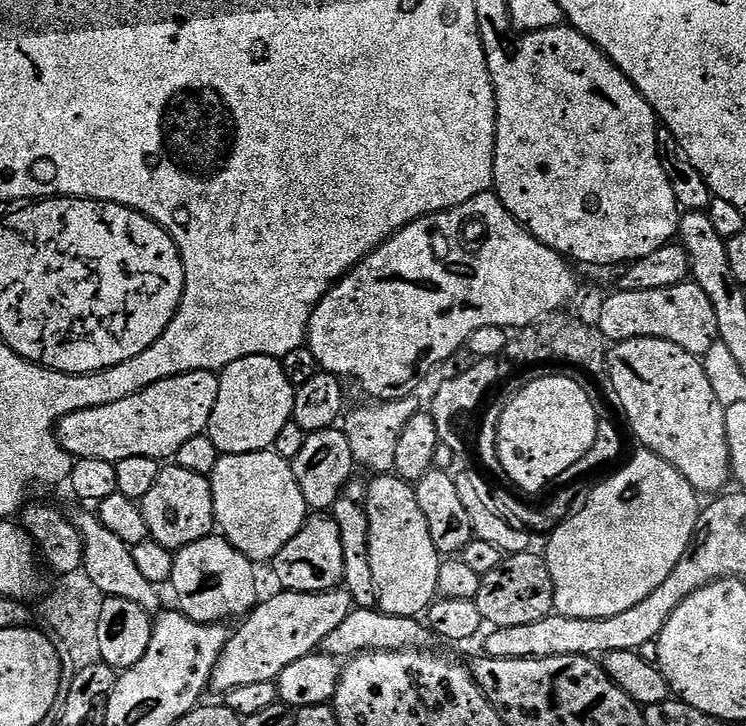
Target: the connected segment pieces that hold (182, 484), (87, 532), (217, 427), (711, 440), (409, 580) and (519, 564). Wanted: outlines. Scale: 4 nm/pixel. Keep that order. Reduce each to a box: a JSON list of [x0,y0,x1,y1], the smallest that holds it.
[[142,466,216,550],[74,510,161,614],[206,356,296,458],[606,338,730,493],[368,474,442,617],[475,550,556,629]]

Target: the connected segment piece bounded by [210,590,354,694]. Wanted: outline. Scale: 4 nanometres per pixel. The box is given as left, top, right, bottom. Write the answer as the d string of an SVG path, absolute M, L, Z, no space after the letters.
M280 590L277 593L277 596L272 596L269 600L261 599L247 619L241 623L245 624L231 635L223 654L212 671L210 688L213 693L216 691L220 692L219 694L227 694L238 686L250 686L254 682L275 682L282 674L282 670L286 670L286 666L290 666L292 662L298 662L298 658L306 658L317 651L323 639L337 630L354 609L350 594L346 590L331 592Z

